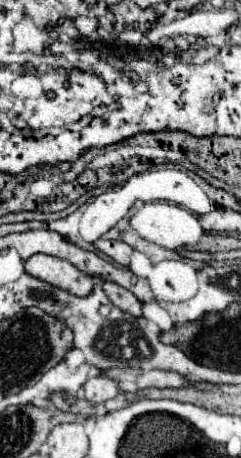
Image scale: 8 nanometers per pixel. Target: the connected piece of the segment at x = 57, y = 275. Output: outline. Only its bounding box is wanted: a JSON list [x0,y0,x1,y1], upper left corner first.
[26,254,94,296]

